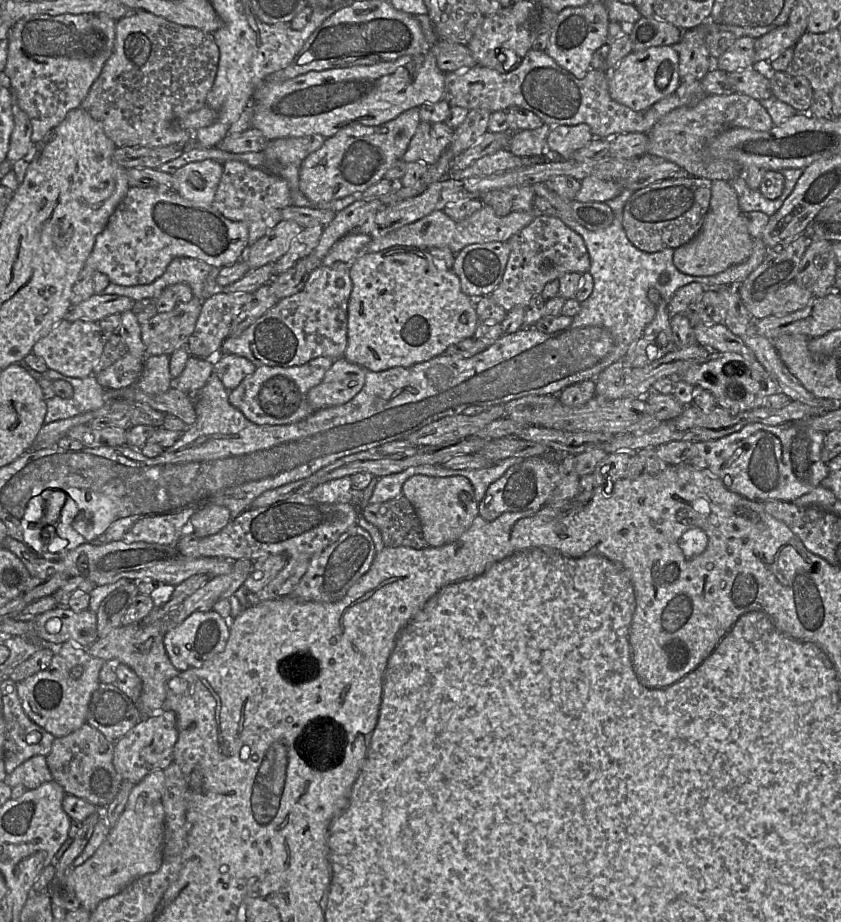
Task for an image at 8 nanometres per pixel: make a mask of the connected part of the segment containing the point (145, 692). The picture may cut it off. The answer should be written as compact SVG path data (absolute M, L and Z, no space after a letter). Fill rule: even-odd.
M160 623L122 625L113 629L105 637L99 638L87 648L87 652L91 656L105 661L125 664L135 671L142 681L142 692L135 704L144 717L165 708L167 683L179 674L179 670L173 666L167 655Z

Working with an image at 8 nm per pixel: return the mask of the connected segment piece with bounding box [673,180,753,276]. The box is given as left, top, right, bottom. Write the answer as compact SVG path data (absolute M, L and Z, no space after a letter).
M713 180L710 206L699 233L688 243L676 248L673 263L691 276L712 276L746 260L752 253L753 238L741 211L735 190L726 180Z

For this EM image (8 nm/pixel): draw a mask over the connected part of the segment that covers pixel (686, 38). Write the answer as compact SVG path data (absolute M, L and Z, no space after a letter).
M706 23L682 32L680 41L673 45L679 55L680 81L699 80L711 69L716 69L717 59L710 58L706 45L709 31Z

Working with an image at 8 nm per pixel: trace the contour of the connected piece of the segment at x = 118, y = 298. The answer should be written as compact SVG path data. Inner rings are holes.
M93 294L86 301L72 306L65 319L69 321L90 320L98 322L111 314L122 314L131 310L135 301L117 294Z

